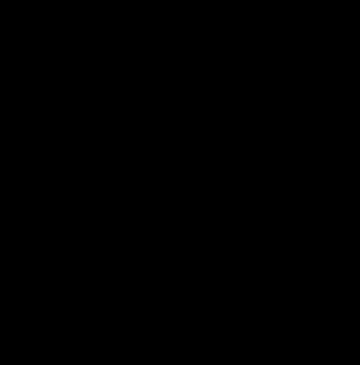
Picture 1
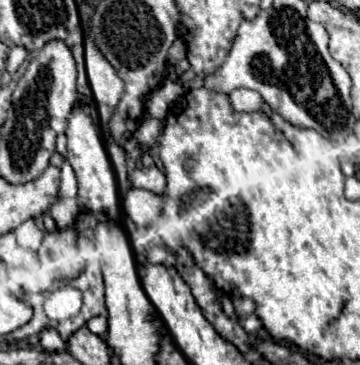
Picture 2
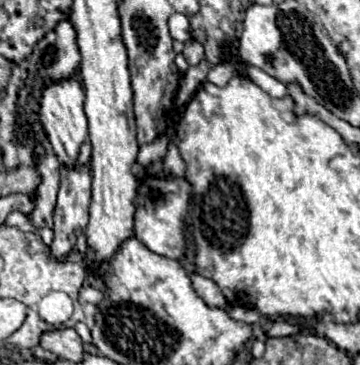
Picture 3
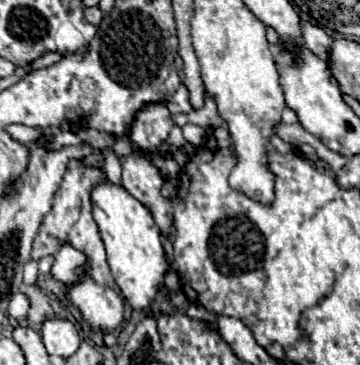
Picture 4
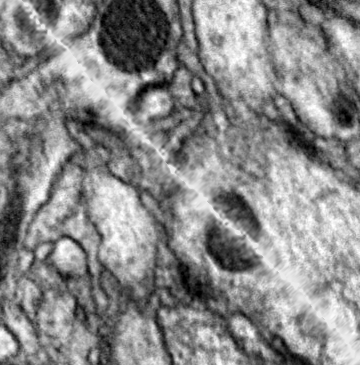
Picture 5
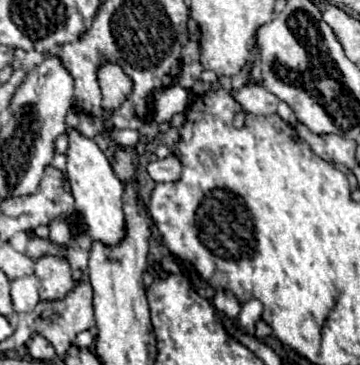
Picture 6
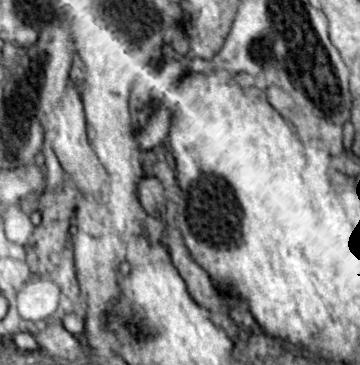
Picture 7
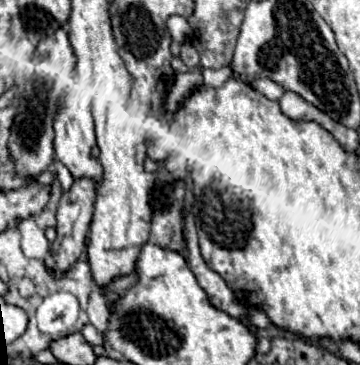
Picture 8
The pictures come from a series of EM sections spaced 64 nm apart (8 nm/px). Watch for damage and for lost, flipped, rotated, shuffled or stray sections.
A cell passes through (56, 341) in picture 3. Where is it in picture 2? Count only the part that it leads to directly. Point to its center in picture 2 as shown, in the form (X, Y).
(91, 351)

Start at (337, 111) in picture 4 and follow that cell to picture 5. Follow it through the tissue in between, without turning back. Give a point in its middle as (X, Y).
(316, 83)

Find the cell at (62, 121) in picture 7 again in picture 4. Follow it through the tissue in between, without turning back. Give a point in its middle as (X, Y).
(134, 245)

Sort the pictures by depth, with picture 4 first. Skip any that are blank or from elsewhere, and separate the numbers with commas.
4, 5, 6, 2, 7, 8, 3

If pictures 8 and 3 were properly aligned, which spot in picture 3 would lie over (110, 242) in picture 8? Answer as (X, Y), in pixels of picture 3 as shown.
(101, 245)

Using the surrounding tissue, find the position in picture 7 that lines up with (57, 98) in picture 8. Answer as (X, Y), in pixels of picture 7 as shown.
(47, 84)

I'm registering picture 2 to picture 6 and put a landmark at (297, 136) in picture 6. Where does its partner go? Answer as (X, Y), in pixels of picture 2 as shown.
(282, 139)

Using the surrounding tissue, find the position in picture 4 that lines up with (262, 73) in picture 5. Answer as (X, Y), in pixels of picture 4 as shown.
(262, 87)

